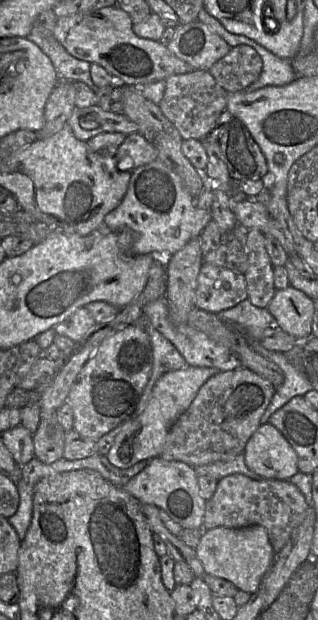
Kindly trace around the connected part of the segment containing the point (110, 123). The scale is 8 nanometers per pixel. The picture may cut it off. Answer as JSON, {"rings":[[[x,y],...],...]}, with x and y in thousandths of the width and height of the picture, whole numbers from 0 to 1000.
{"rings":[[[308,169],[236,173],[211,202],[230,218],[261,229],[324,213],[377,213],[393,218],[437,213],[434,202],[393,184],[340,181]]]}

